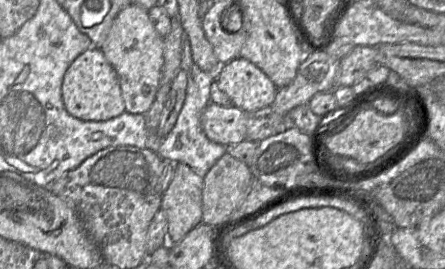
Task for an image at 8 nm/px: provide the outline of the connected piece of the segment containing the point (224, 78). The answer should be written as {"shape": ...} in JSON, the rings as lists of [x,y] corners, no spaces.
{"shape":[[[241,57],[221,64],[216,81],[234,106],[245,112],[271,106],[278,91],[258,66]]]}

